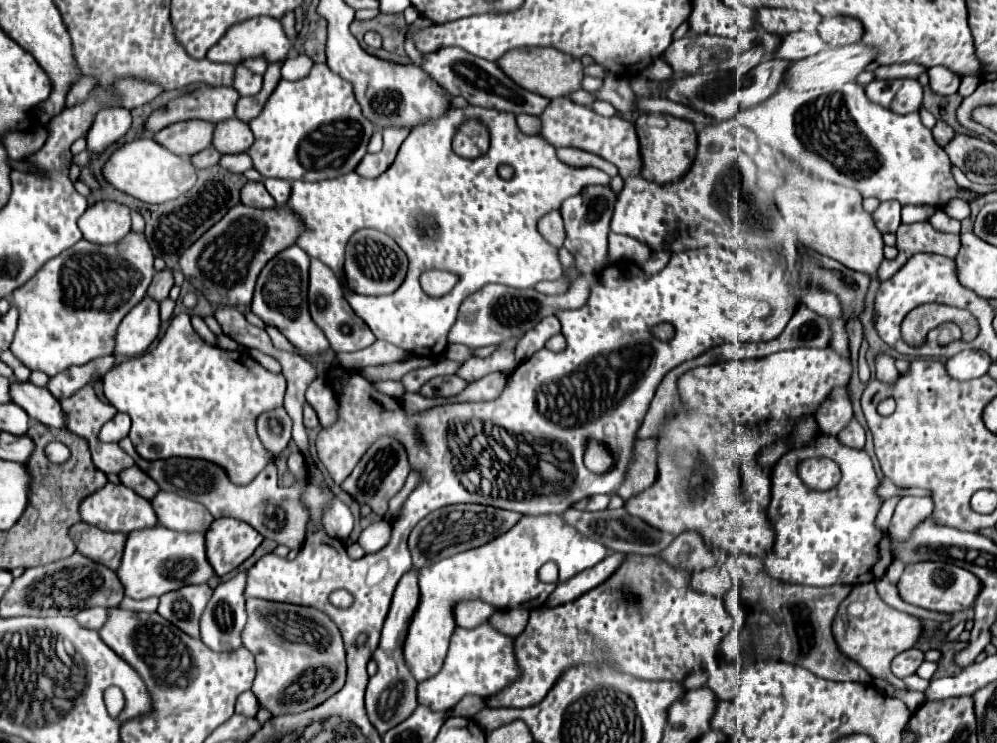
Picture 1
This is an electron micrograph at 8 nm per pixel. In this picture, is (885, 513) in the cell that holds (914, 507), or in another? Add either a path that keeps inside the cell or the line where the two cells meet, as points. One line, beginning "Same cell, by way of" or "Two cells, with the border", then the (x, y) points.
Two cells, with the border (888, 533), (890, 521), (892, 520), (895, 508), (897, 507), (900, 497)

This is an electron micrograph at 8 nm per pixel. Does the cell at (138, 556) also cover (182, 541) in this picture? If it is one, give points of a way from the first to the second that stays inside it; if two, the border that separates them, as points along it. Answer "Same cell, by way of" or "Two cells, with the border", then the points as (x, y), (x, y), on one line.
Same cell, by way of (146, 554)

